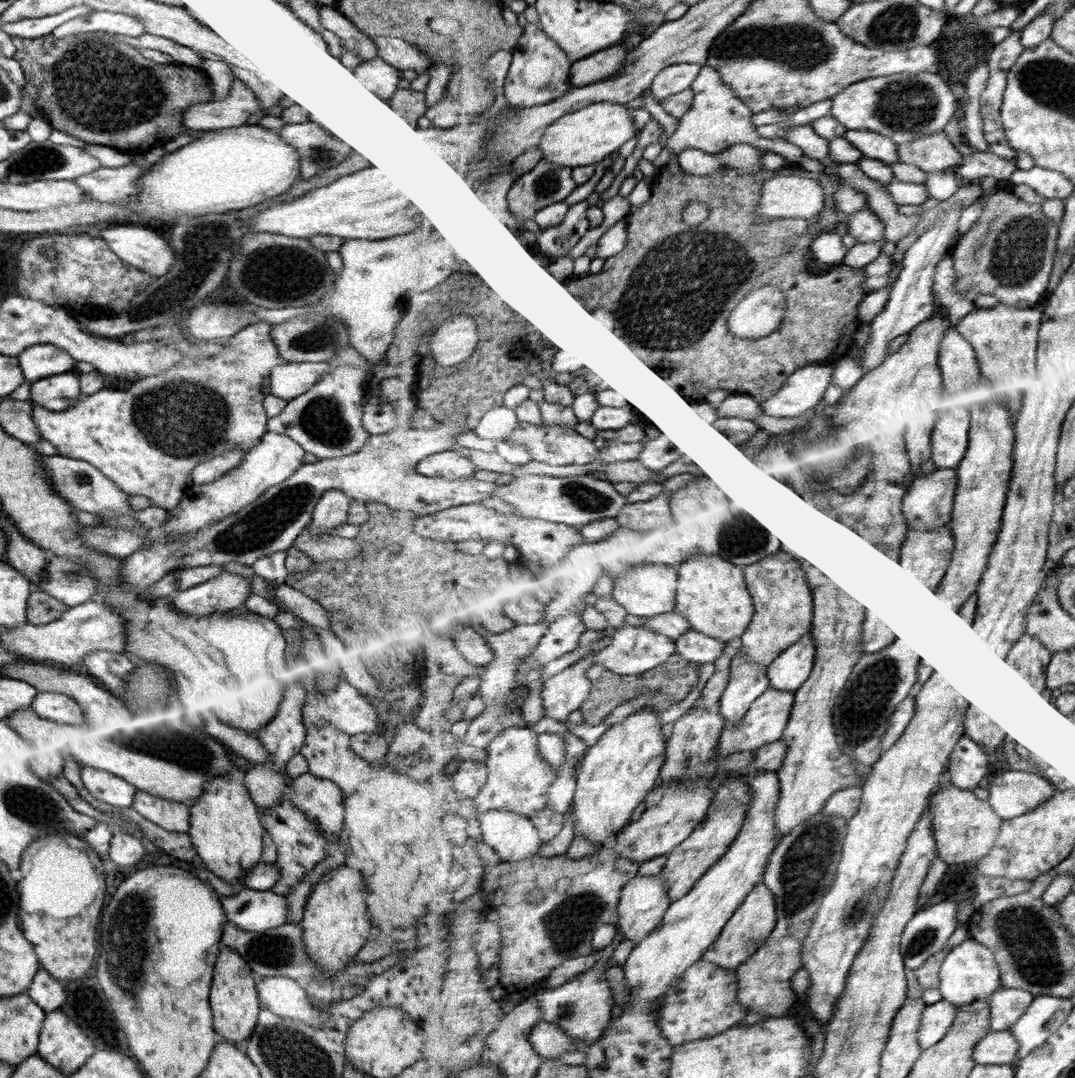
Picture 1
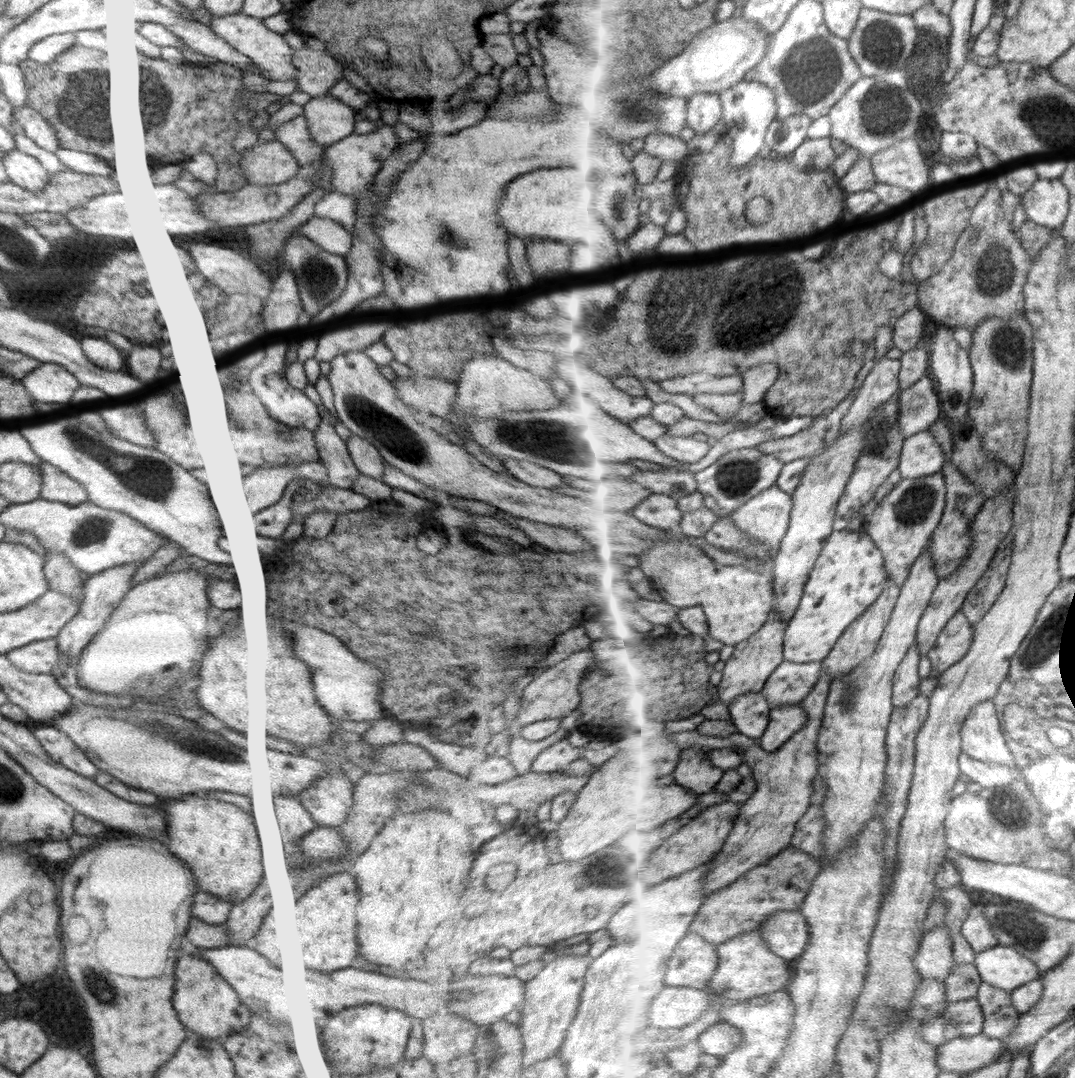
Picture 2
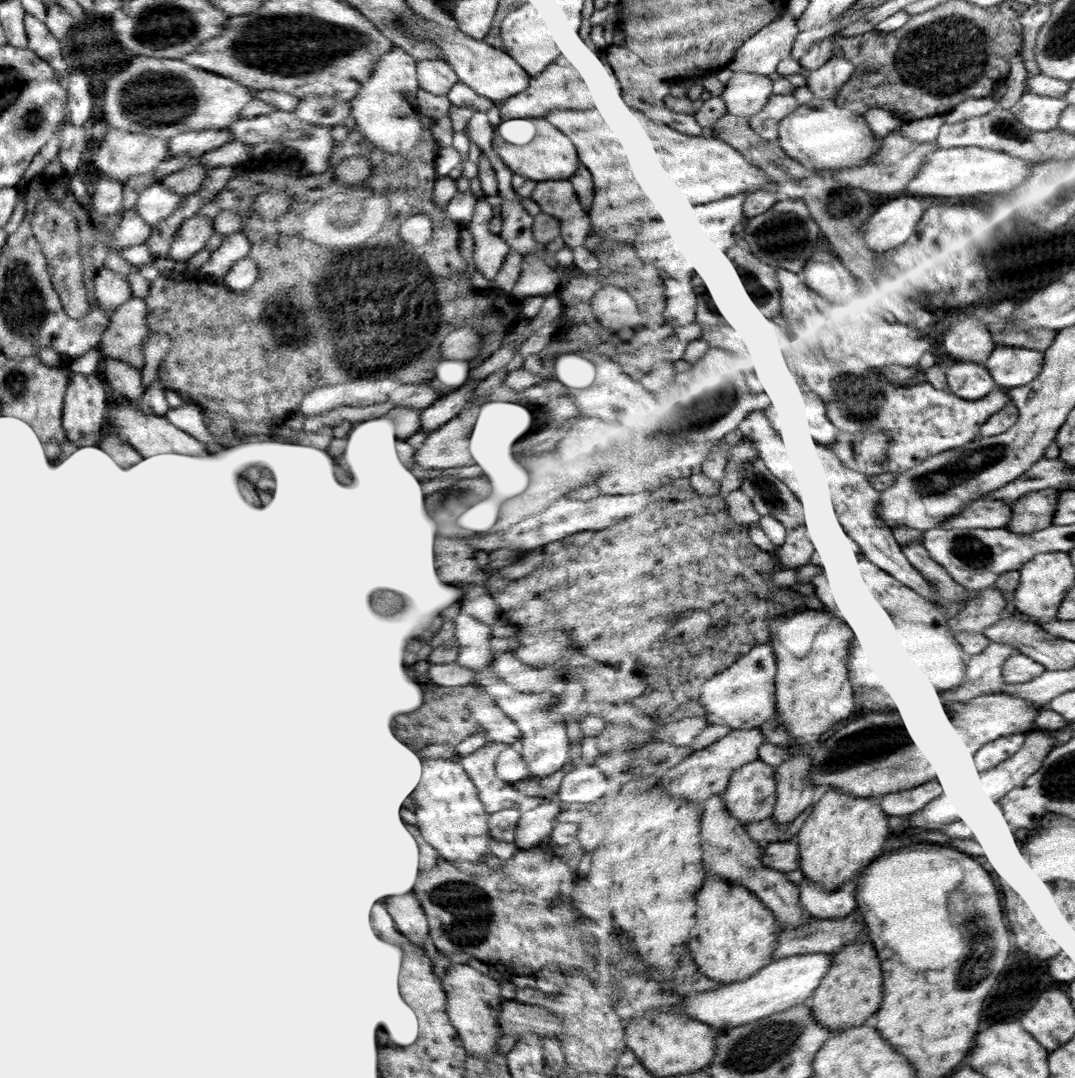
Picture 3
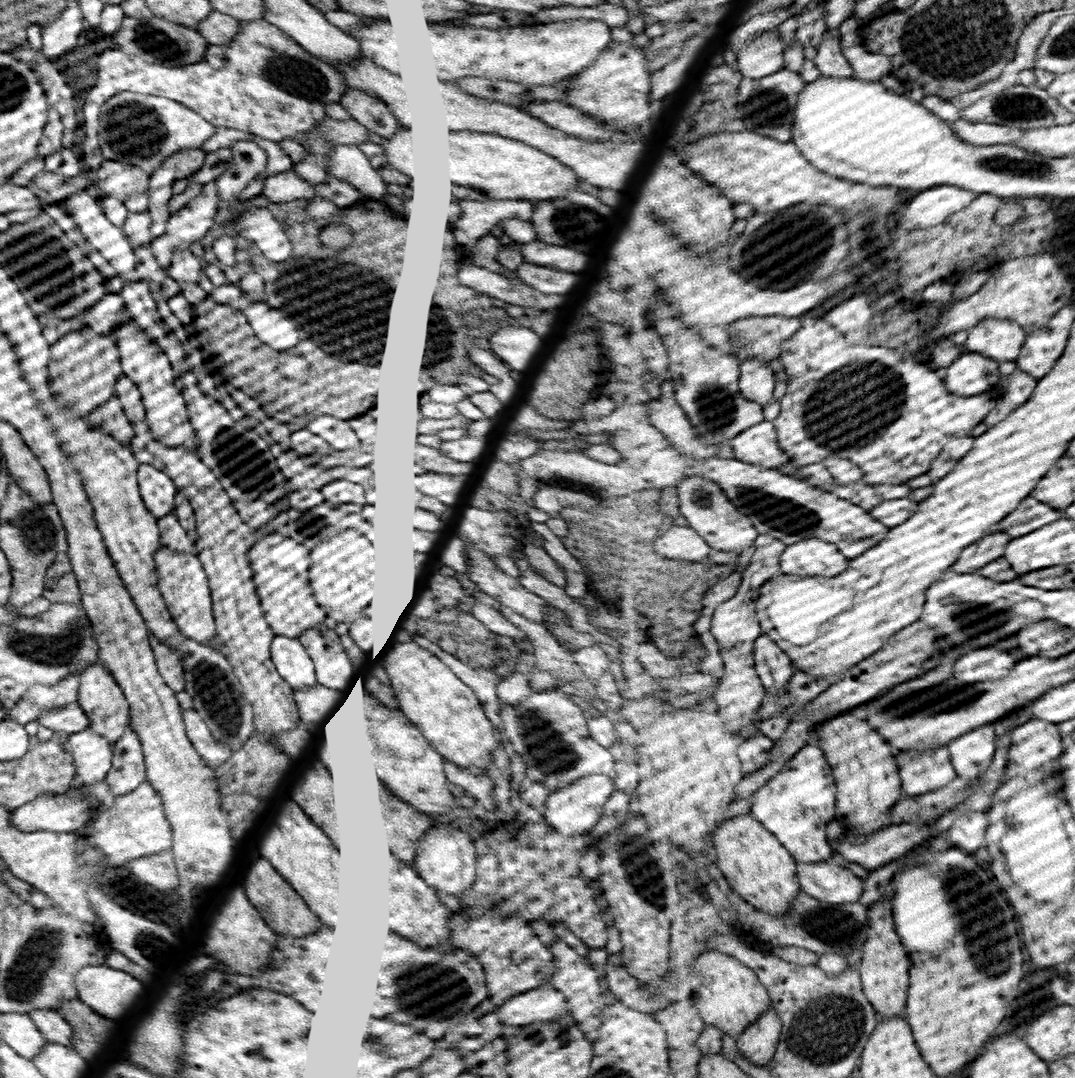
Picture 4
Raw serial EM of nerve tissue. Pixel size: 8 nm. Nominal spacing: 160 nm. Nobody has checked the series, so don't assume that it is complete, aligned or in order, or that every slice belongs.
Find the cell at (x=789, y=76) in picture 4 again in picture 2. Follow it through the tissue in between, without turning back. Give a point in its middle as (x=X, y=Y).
(x=294, y=135)

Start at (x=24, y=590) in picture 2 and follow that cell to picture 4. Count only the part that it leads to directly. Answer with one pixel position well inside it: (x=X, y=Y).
(x=1059, y=544)

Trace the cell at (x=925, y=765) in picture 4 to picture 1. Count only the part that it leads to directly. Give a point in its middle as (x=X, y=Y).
(x=172, y=816)

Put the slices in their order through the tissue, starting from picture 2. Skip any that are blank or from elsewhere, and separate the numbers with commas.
2, 3, 1, 4

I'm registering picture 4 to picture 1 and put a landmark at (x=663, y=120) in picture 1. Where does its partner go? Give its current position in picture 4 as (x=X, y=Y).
(x=378, y=152)

